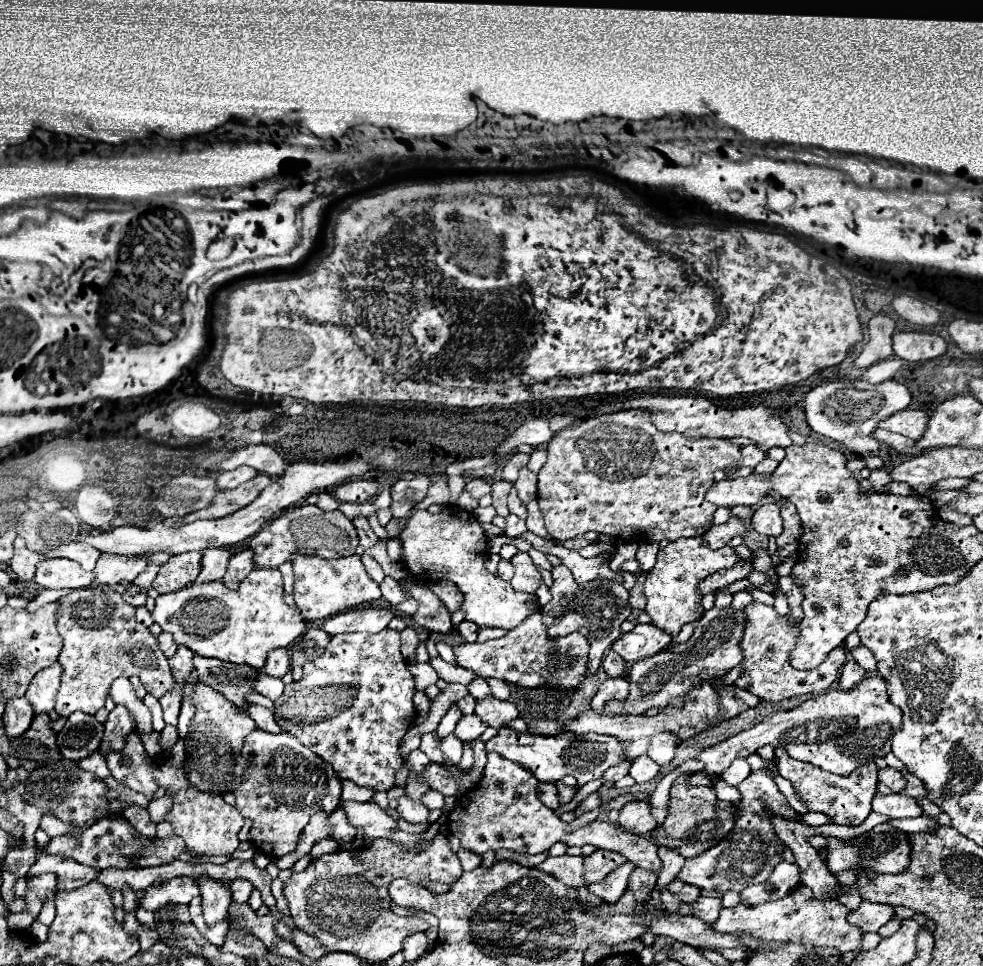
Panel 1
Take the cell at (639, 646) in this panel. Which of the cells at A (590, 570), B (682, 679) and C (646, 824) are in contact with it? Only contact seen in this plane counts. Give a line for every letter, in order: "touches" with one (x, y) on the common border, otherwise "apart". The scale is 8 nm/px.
A: apart
B: touches (649, 656)
C: apart

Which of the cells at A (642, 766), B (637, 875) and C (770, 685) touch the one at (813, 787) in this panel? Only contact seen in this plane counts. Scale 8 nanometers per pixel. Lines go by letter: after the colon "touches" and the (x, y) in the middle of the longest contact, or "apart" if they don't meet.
A: apart
B: apart
C: apart

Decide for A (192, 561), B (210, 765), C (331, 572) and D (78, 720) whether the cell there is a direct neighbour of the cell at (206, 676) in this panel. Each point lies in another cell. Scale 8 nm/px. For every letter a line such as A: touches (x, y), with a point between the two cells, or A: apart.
A: apart
B: touches (223, 695)
C: apart
D: apart

